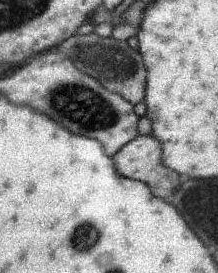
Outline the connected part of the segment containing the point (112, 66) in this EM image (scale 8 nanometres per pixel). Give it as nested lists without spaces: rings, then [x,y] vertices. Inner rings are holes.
[[[95,32],[76,33],[57,45],[56,49],[63,56],[70,58],[82,73],[99,81],[104,89],[118,93],[132,105],[145,98],[147,71],[143,64],[143,57],[138,50],[130,47],[126,40],[116,40],[112,36],[103,37]]]

